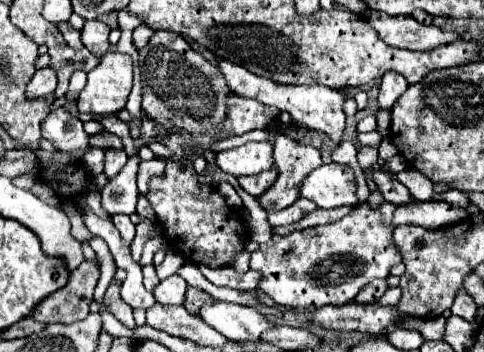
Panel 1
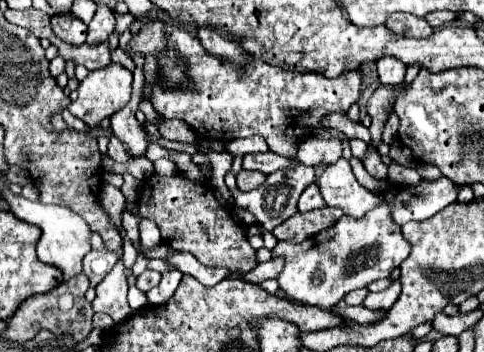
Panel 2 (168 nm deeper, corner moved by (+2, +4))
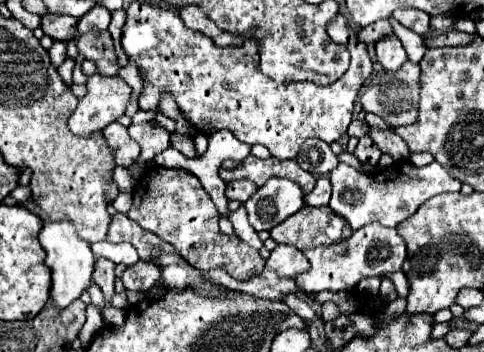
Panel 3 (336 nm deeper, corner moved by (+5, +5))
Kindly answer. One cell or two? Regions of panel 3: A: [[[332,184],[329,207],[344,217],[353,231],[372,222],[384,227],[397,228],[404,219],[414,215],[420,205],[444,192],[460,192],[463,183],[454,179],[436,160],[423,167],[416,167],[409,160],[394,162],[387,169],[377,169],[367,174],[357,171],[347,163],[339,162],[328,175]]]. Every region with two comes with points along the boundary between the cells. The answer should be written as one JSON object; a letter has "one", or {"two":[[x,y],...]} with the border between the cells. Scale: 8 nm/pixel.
{"A":"one"}

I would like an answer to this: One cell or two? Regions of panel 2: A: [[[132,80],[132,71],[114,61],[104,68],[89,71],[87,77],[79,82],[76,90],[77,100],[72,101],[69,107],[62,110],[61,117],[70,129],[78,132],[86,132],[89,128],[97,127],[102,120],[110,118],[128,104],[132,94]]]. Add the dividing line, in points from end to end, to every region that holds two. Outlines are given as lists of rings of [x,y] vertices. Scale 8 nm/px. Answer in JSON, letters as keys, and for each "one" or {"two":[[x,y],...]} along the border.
{"A":{"two":[[68,107],[68,110],[73,115],[79,117],[89,127]]}}

